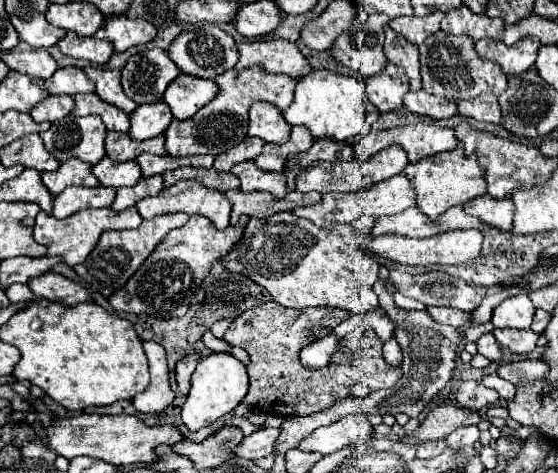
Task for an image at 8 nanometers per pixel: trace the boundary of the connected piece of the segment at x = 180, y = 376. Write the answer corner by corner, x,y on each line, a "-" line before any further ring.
190,353
190,355
186,355
186,357
182,357
180,361
178,361
178,365
176,365
176,381
178,381
178,391
182,393
182,395
188,395
188,381
190,381
190,377
192,377
192,373
194,373
194,369
196,369
196,363
200,361
200,353

